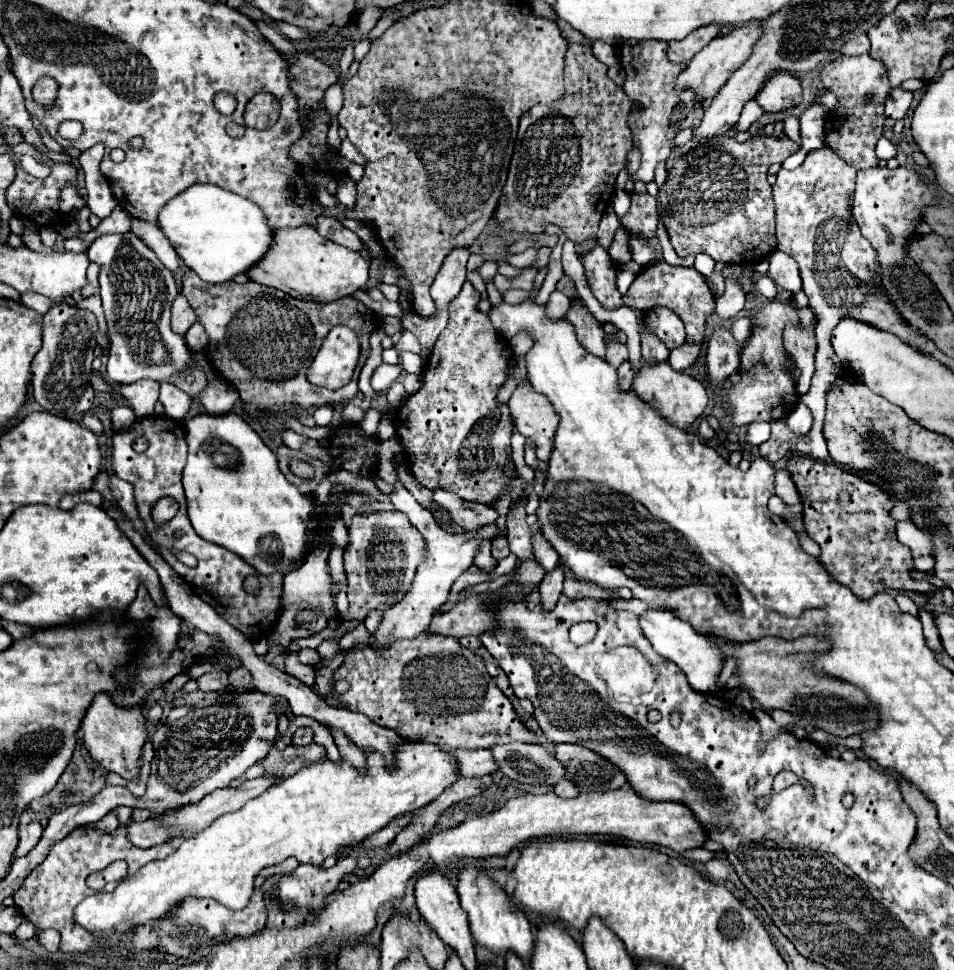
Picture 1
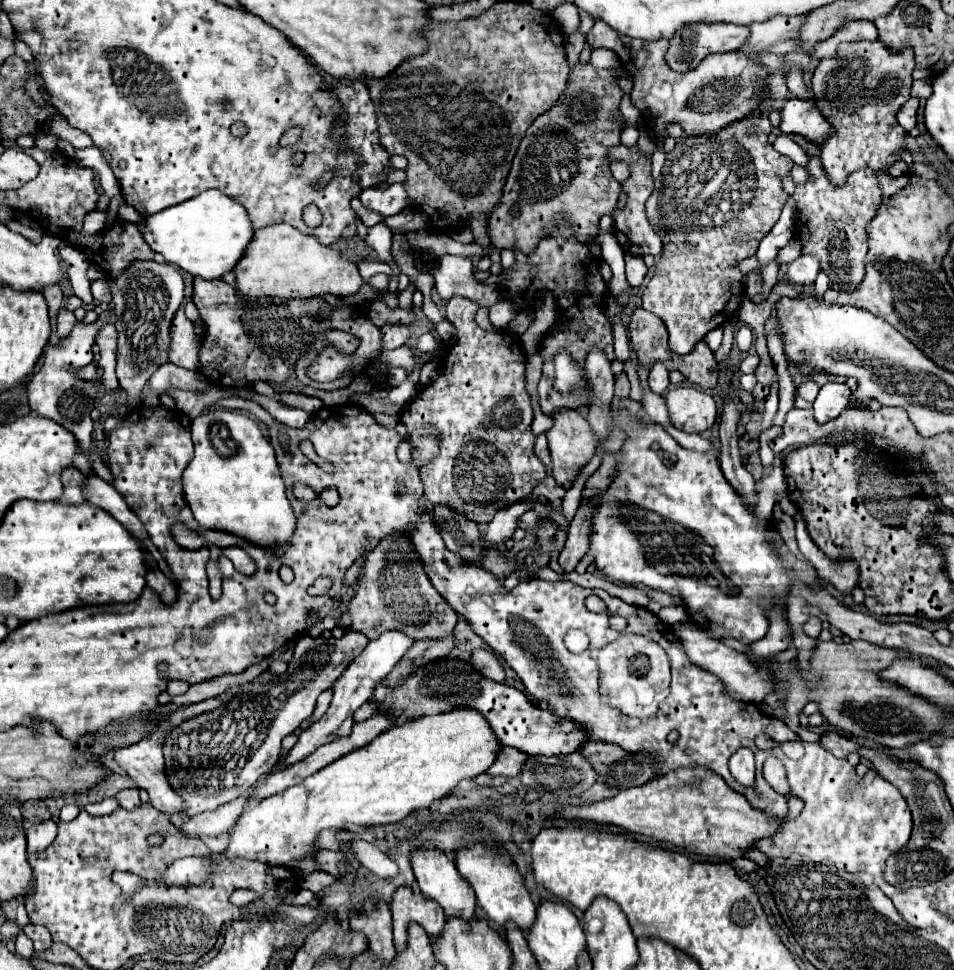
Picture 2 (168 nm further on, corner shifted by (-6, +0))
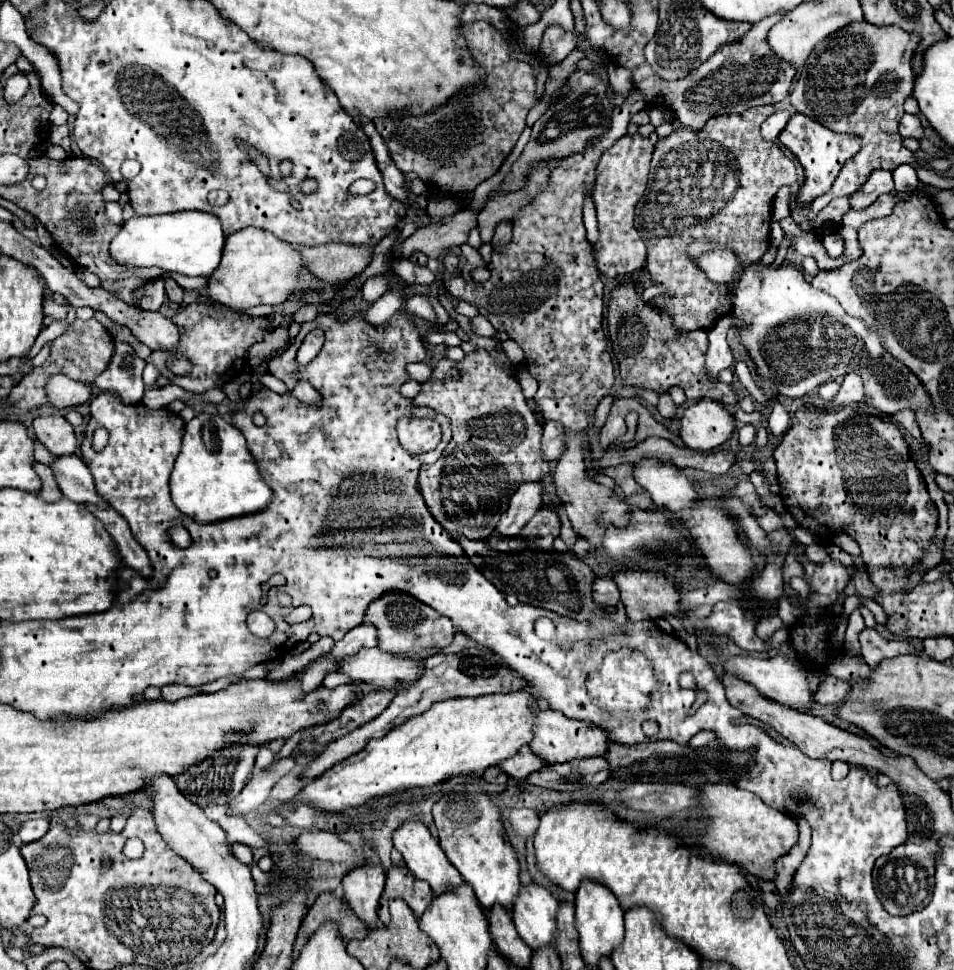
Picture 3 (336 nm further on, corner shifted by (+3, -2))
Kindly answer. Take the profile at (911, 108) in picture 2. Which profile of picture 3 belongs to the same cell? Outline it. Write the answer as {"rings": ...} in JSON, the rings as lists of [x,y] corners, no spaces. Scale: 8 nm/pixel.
{"rings":[[[905,114],[901,118],[901,124],[899,124],[899,134],[901,134],[901,138],[921,140],[923,138],[923,126],[921,126],[919,118],[911,116],[911,114]]]}

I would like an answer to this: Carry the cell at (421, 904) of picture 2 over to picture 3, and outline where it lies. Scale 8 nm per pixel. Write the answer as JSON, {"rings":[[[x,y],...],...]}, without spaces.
{"rings":[[[401,862],[399,866],[391,866],[387,870],[387,884],[385,884],[385,890],[381,894],[381,902],[379,902],[379,920],[381,922],[389,922],[389,900],[391,898],[403,898],[411,910],[415,912],[415,916],[419,918],[429,906],[431,906],[431,900],[433,900],[433,890],[431,886],[427,886],[427,882],[415,878],[407,866]]]}

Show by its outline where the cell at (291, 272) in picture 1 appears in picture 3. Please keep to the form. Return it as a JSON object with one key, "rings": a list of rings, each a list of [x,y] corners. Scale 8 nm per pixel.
{"rings":[[[245,228],[227,236],[227,246],[223,246],[221,264],[215,274],[207,278],[207,296],[233,310],[247,310],[259,304],[281,304],[291,294],[295,294],[295,284],[299,282],[301,256],[299,252],[275,238],[271,232]]]}

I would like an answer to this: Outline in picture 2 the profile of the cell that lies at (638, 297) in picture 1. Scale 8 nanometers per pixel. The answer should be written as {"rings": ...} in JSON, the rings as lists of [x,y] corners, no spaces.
{"rings":[[[734,124],[726,126],[724,130],[716,132],[716,134],[702,134],[702,136],[690,136],[690,138],[684,138],[676,144],[676,148],[666,156],[666,162],[662,166],[662,176],[656,180],[656,186],[654,186],[654,192],[652,196],[648,198],[646,202],[646,212],[648,212],[648,220],[650,224],[654,226],[654,230],[660,234],[662,242],[664,242],[664,248],[662,248],[662,254],[660,254],[660,260],[654,264],[654,270],[652,270],[652,278],[650,282],[646,284],[644,292],[642,292],[642,308],[660,316],[670,332],[670,348],[672,352],[676,354],[688,354],[692,352],[692,348],[714,328],[726,324],[728,320],[732,320],[744,300],[744,290],[742,290],[742,280],[740,280],[740,270],[734,268],[734,262],[736,260],[742,260],[742,258],[748,258],[748,256],[754,256],[756,250],[758,250],[758,244],[760,240],[772,230],[772,226],[778,222],[780,218],[780,212],[782,208],[786,206],[788,202],[788,194],[782,190],[780,186],[780,178],[784,174],[788,174],[794,166],[794,160],[790,156],[784,156],[780,152],[774,150],[774,146],[766,140],[766,136],[770,134],[770,128],[754,128],[752,134],[742,134],[742,128],[738,126],[738,132],[734,132]]]}

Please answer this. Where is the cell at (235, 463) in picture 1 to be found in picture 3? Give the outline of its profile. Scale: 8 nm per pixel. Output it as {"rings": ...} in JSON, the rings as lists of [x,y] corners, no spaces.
{"rings":[[[197,414],[185,426],[183,448],[171,472],[173,504],[195,522],[219,522],[263,510],[271,502],[271,490],[259,476],[257,464],[245,446],[243,434],[219,414]]]}

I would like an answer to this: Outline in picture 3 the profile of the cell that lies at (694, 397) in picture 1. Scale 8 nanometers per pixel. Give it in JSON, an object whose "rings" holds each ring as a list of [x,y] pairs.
{"rings":[[[699,400],[685,408],[679,436],[693,450],[713,450],[727,442],[735,430],[735,418],[721,402]]]}

